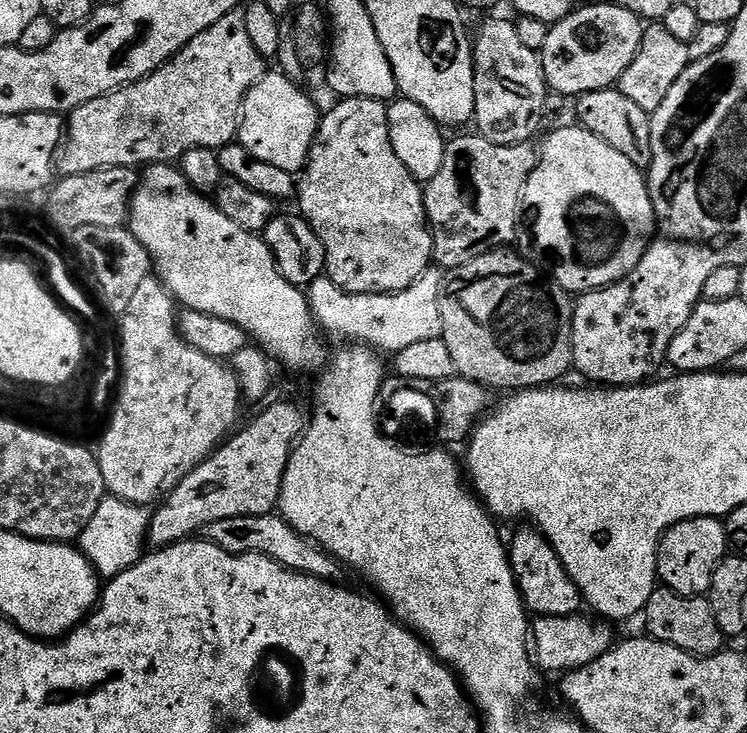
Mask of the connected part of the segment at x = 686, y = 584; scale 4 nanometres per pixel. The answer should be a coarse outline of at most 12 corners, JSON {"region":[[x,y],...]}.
{"region":[[723,519],[667,528],[656,551],[659,583],[703,597],[729,555]]}

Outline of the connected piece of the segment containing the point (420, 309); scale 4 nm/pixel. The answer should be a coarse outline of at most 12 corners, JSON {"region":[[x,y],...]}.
{"region":[[442,272],[409,288],[306,295],[330,333],[397,354],[441,335]]}

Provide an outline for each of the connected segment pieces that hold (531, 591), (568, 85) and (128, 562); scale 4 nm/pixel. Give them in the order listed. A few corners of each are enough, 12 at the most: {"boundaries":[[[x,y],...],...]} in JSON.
{"boundaries":[[[532,526],[508,561],[536,616],[574,616],[582,597],[562,558]],[[608,4],[577,7],[539,52],[553,93],[619,85],[646,24]],[[105,495],[78,547],[105,581],[145,555],[150,512]]]}

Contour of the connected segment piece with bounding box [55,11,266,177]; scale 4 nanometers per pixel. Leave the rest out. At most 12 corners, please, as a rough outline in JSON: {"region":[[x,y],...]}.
{"region":[[243,11],[66,120],[55,171],[237,139],[266,75]]}

